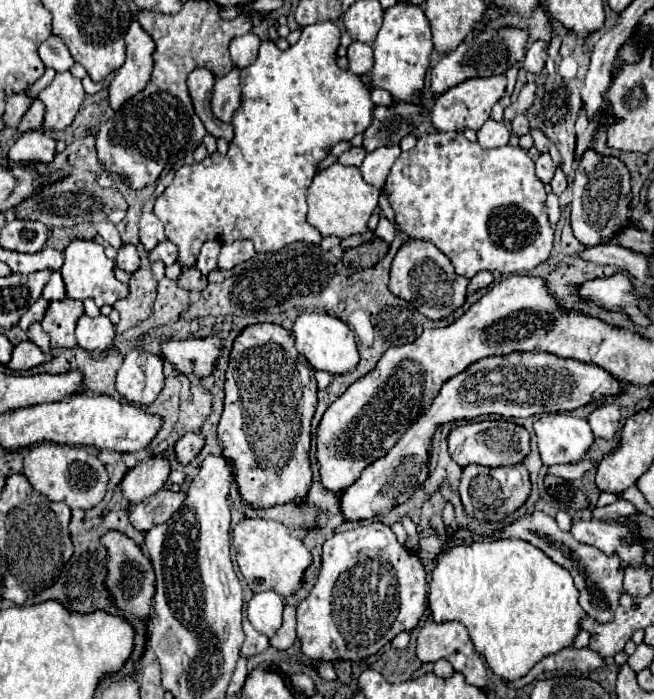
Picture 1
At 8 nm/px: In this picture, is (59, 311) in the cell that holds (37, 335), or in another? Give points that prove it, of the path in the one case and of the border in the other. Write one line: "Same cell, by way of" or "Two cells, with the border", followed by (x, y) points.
Two cells, with the border (41, 323), (43, 330), (49, 335), (50, 347), (52, 348), (53, 352)

